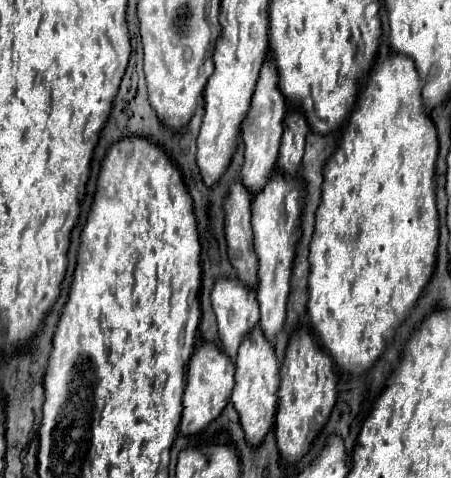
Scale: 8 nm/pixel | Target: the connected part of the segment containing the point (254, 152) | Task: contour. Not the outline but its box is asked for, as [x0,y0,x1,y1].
[241,62,287,194]

